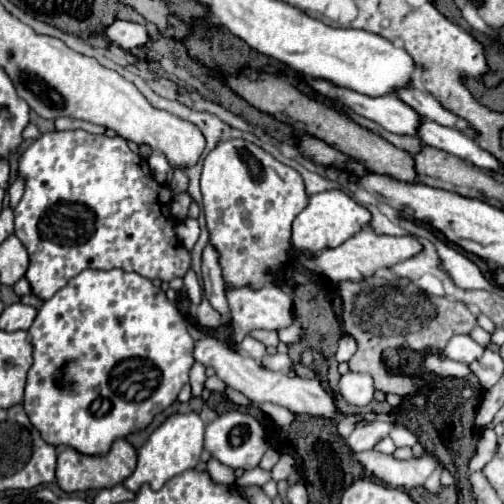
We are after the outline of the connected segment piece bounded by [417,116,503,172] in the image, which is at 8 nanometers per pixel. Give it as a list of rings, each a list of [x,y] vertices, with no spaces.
[[[421,116],[421,132],[417,132],[417,138],[427,146],[445,150],[461,160],[469,160],[479,168],[503,172],[503,166],[497,162],[497,158],[479,148],[475,140],[471,140],[463,132],[457,132],[455,128],[433,124],[433,120],[425,120],[425,116]]]

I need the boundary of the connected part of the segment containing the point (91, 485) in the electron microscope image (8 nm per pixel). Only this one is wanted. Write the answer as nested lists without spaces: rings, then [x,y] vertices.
[[[115,440],[107,456],[83,456],[73,448],[63,448],[57,456],[57,484],[63,492],[85,492],[85,490],[103,490],[123,484],[129,478],[129,472],[137,466],[137,450],[127,440]]]

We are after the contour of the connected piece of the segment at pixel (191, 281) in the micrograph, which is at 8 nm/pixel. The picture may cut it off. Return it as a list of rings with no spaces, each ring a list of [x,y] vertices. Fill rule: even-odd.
[[[190,268],[183,278],[183,283],[190,300],[198,305],[202,299],[202,288],[199,284],[196,273]]]

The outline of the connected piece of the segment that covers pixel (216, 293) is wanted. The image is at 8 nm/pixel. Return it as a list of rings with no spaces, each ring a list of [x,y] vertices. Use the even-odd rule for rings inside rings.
[[[207,244],[203,250],[203,288],[205,288],[205,298],[209,304],[223,316],[225,324],[229,324],[229,304],[225,304],[225,288],[223,288],[223,278],[221,278],[221,266],[219,266],[219,256],[213,246]]]

